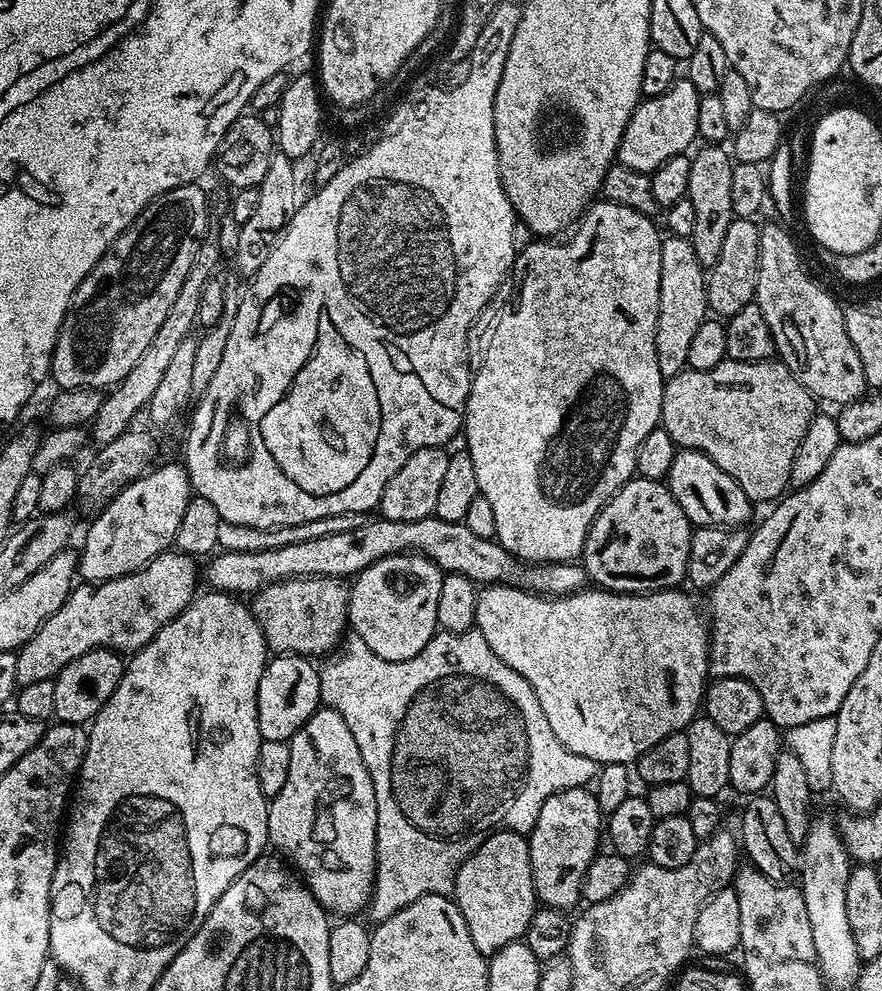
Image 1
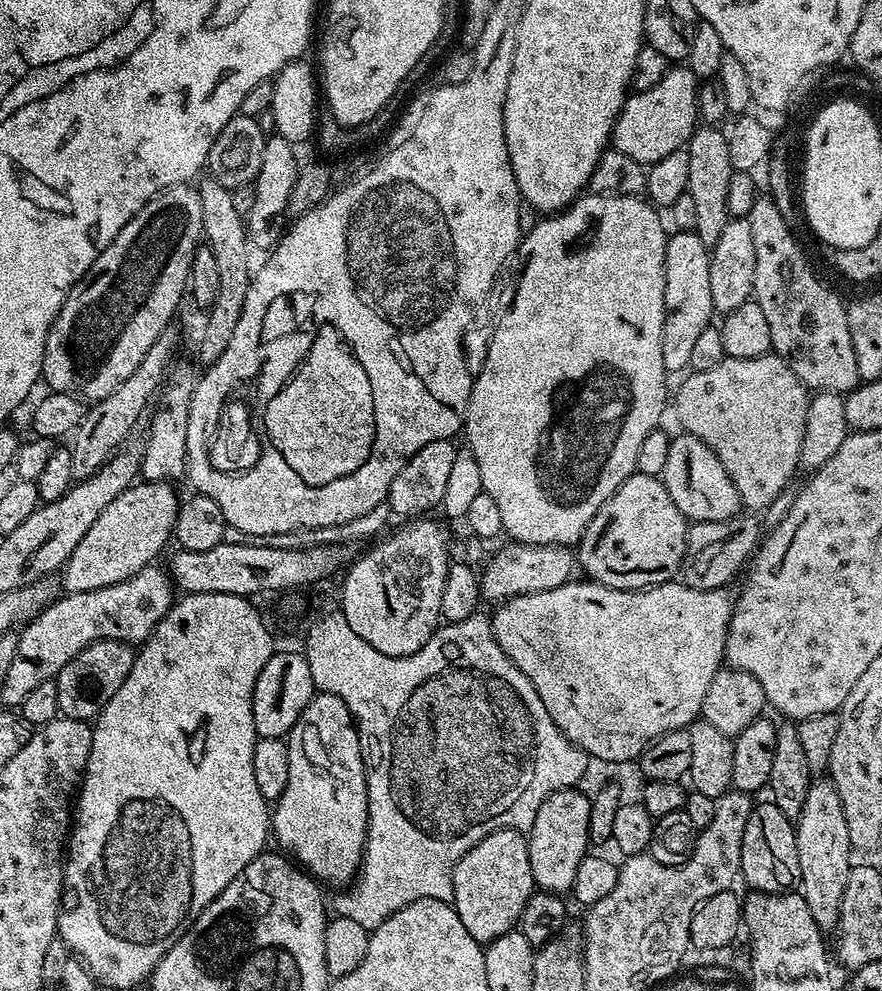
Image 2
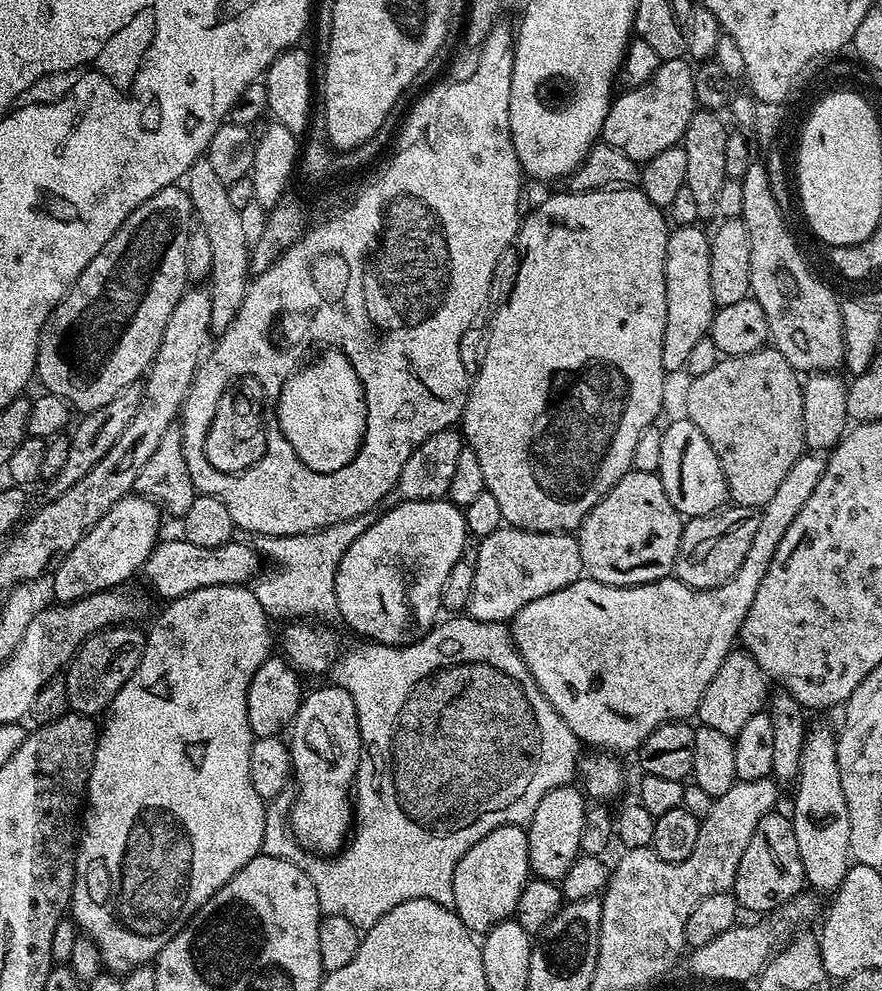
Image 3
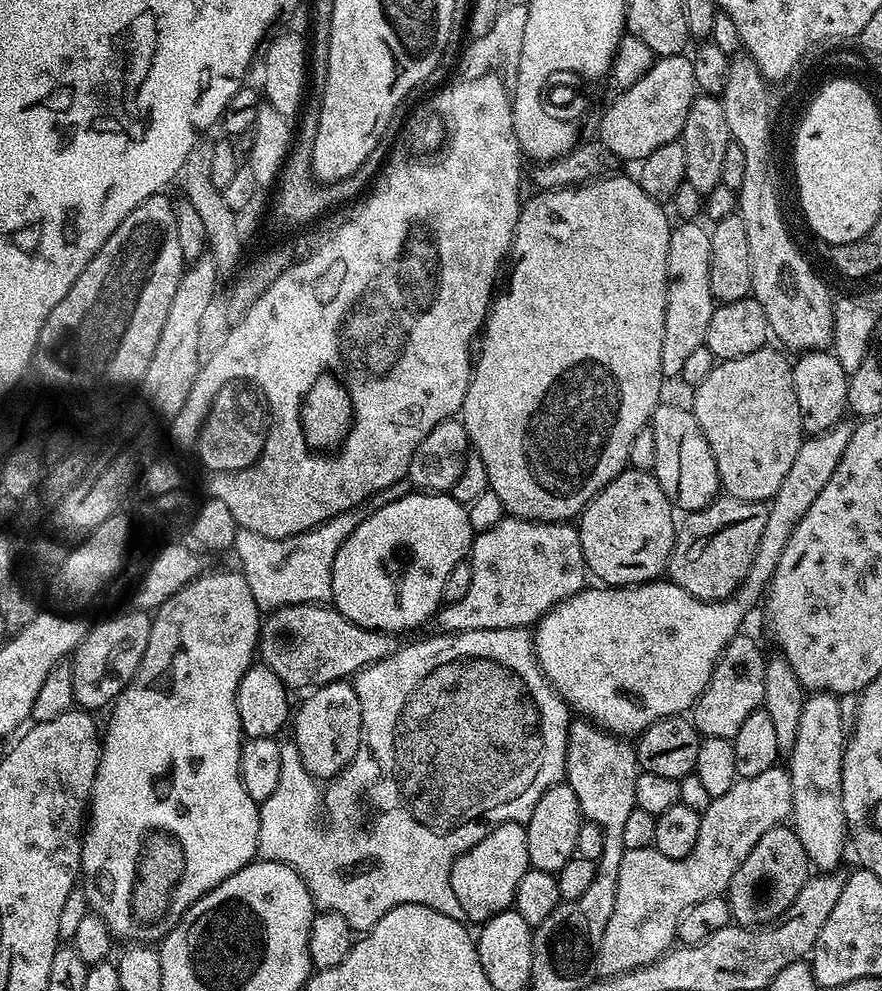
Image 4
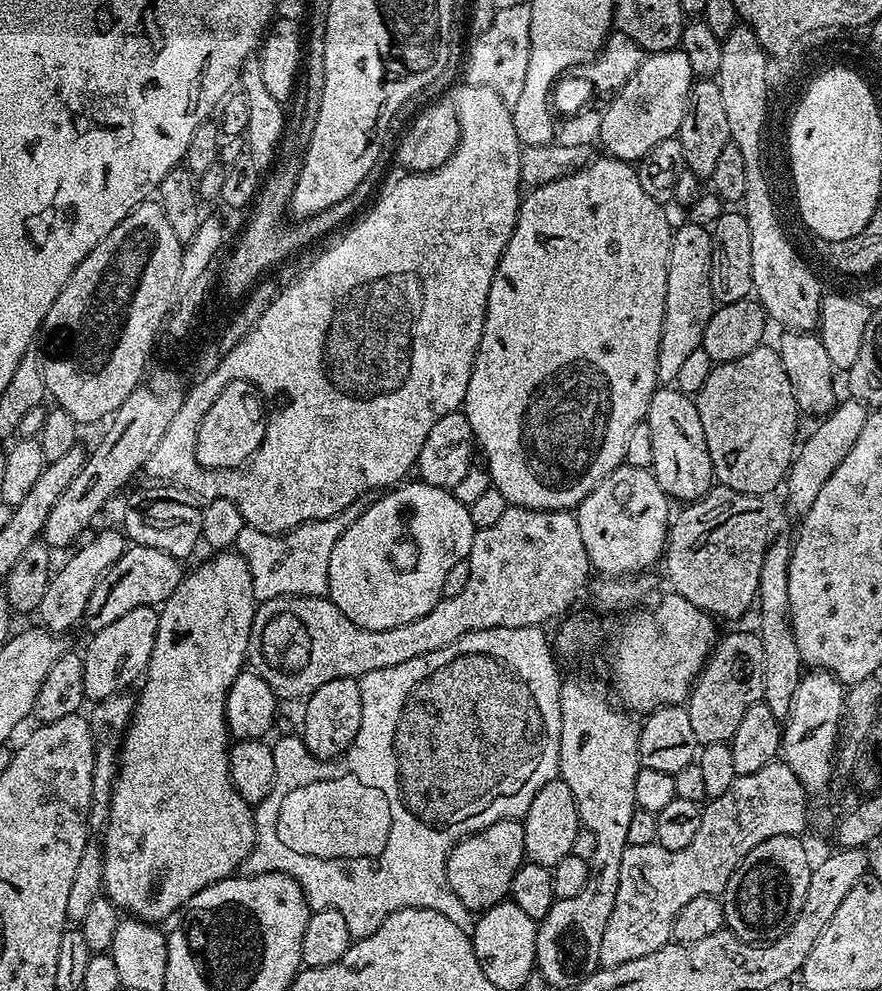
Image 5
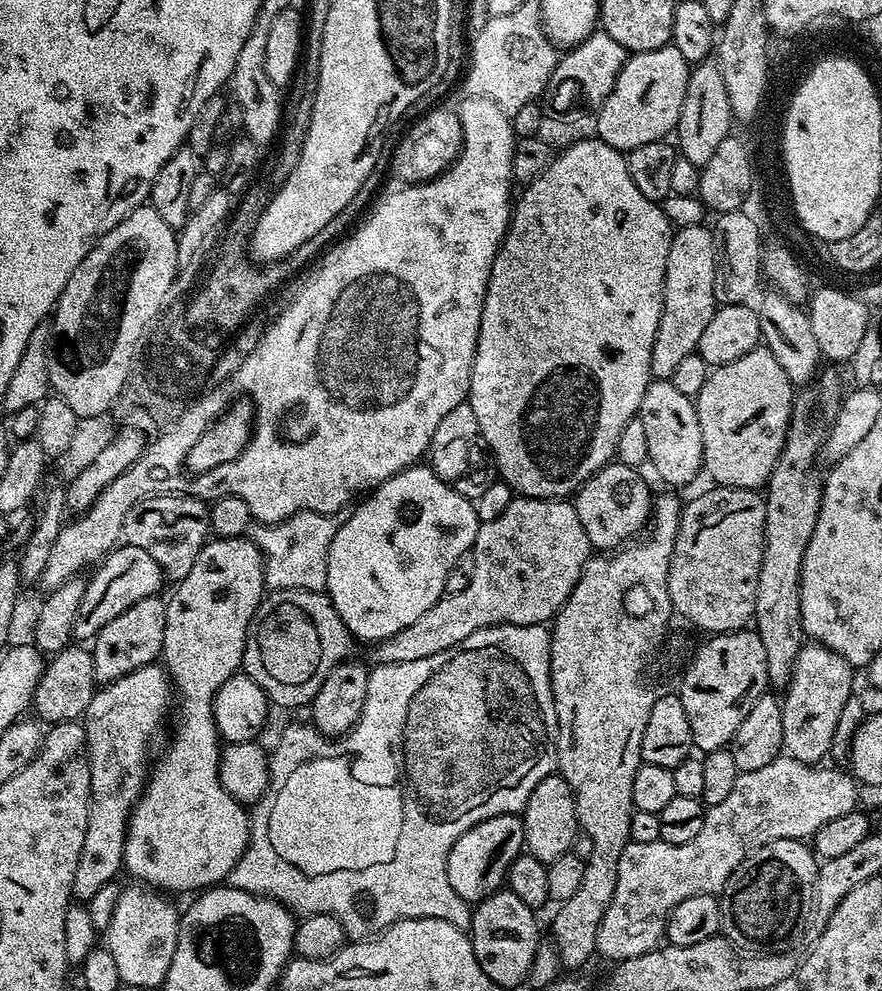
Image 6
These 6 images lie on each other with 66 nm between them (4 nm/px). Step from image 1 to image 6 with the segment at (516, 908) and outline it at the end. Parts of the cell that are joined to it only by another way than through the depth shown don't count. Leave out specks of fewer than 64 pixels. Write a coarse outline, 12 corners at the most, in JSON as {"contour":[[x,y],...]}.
{"contour":[[519,815],[485,816],[454,842],[446,878],[469,902],[501,891],[524,851]]}

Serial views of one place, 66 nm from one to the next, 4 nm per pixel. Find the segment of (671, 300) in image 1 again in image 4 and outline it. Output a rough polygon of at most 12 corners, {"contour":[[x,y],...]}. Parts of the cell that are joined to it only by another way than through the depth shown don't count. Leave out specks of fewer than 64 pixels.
{"contour":[[710,232],[670,234],[662,374],[704,347],[714,301]]}

